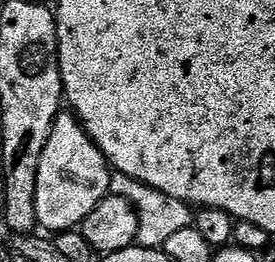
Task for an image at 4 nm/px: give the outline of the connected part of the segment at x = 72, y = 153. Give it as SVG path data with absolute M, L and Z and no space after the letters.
M62 112L52 124L52 136L48 136L48 144L44 144L44 152L40 156L40 172L36 172L36 216L38 226L46 230L70 230L81 227L82 222L104 200L110 191L112 167L100 152L100 148L88 136L82 123L72 112Z

